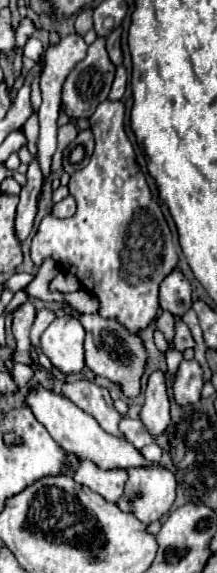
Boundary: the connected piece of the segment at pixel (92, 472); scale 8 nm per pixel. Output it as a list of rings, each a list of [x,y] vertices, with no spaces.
[[[88,459],[80,461],[80,469],[74,473],[74,481],[90,487],[108,503],[116,503],[120,499],[120,495],[124,493],[126,479],[128,479],[126,469],[102,469]]]

